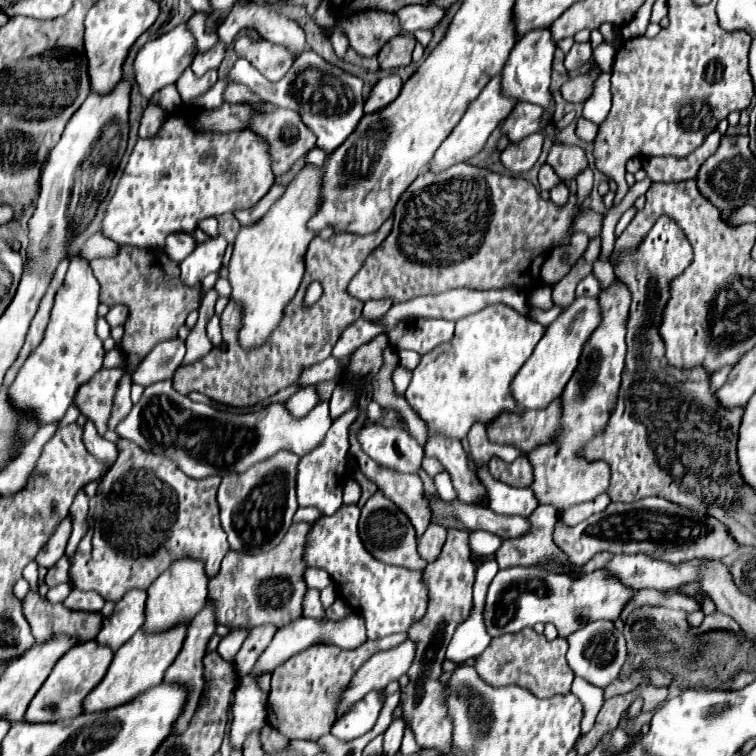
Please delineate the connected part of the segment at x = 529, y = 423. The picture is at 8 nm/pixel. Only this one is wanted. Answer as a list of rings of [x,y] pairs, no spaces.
[[[560,400],[552,402],[548,410],[542,410],[542,412],[530,410],[530,412],[524,412],[520,418],[512,418],[512,414],[504,414],[504,418],[496,418],[492,426],[486,426],[486,432],[490,442],[504,442],[506,446],[516,446],[518,450],[524,450],[524,454],[528,454],[534,446],[548,442],[558,428],[560,428]]]

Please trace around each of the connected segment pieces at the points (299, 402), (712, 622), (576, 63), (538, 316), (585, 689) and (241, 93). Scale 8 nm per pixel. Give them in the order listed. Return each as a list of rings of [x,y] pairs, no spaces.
[[[308,386],[308,388],[302,388],[300,392],[296,392],[290,400],[286,400],[286,406],[288,406],[288,410],[290,410],[294,416],[304,416],[304,414],[308,414],[308,410],[312,410],[318,402],[320,402],[320,396],[316,394],[316,388],[314,388],[314,386]]]
[[[718,610],[710,616],[704,618],[704,622],[700,624],[700,630],[732,630],[732,632],[740,632],[740,626],[728,618],[728,614],[720,614]]]
[[[576,42],[576,44],[570,48],[570,52],[566,54],[564,66],[566,66],[566,70],[578,70],[578,68],[582,68],[590,58],[592,58],[592,46],[590,46],[590,42],[584,42],[584,44],[578,44],[578,42]]]
[[[554,306],[554,308],[550,308],[550,310],[536,310],[536,308],[530,308],[530,318],[536,320],[536,322],[540,322],[542,326],[548,326],[548,324],[552,324],[552,322],[560,316],[562,310],[564,310],[562,306]]]
[[[574,678],[572,694],[576,694],[580,698],[580,702],[582,702],[584,708],[584,715],[581,721],[581,734],[585,736],[590,727],[594,725],[596,714],[600,712],[602,704],[604,704],[604,690],[598,688],[598,686],[592,686],[584,678]]]
[[[232,84],[224,92],[224,102],[228,102],[228,104],[232,104],[232,102],[258,102],[258,98],[252,96],[244,86]]]

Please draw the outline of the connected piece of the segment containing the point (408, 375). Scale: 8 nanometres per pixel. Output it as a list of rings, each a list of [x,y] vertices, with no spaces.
[[[398,366],[398,368],[394,370],[394,374],[392,374],[392,380],[394,380],[394,390],[396,390],[396,394],[402,396],[404,390],[408,388],[408,382],[412,380],[412,370],[406,370],[406,368]]]

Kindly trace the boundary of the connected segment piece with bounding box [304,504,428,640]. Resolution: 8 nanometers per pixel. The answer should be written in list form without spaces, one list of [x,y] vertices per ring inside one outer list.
[[[344,504],[336,514],[316,520],[308,530],[304,562],[330,574],[338,598],[342,598],[356,614],[366,620],[368,638],[374,640],[396,632],[406,632],[414,620],[424,616],[426,610],[428,596],[422,584],[422,570],[388,566],[372,558],[358,536],[358,518],[360,508],[356,504]]]

